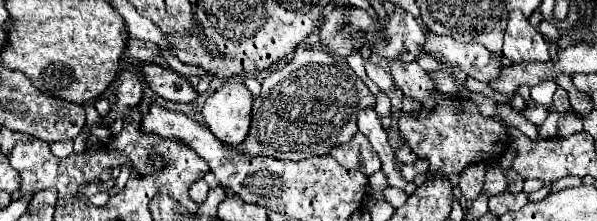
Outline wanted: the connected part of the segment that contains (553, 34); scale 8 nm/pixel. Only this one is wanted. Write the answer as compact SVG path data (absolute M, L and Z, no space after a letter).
M543 20L537 27L537 30L541 33L543 38L550 43L554 43L557 45L557 39L559 39L559 35L561 35L561 29L555 28L551 23L547 20Z

